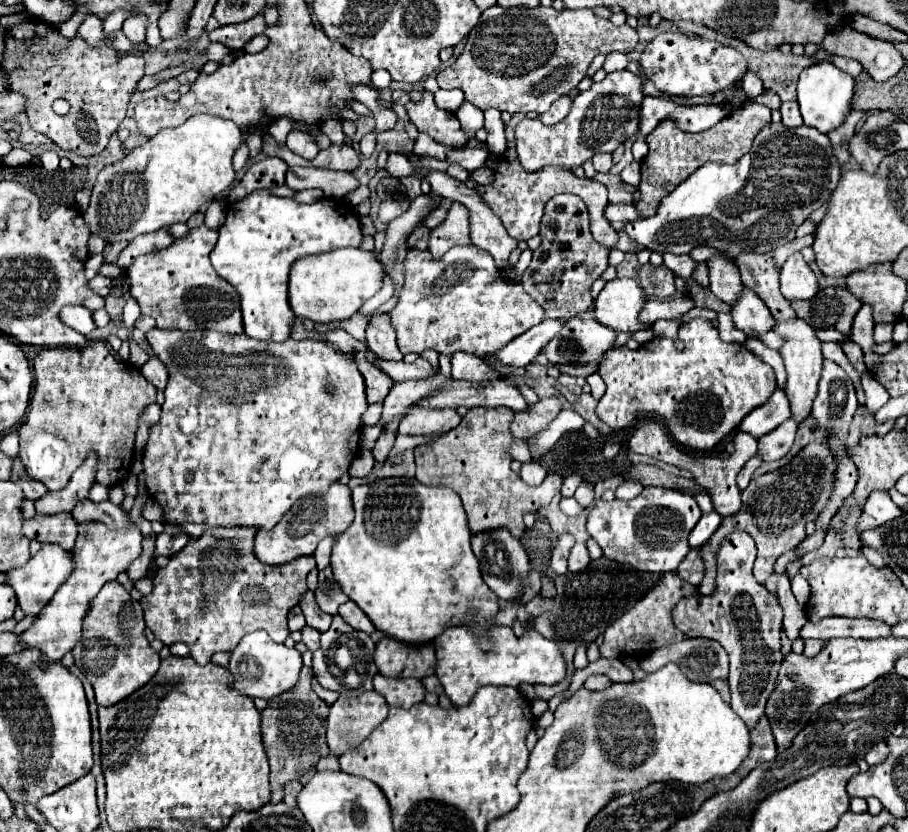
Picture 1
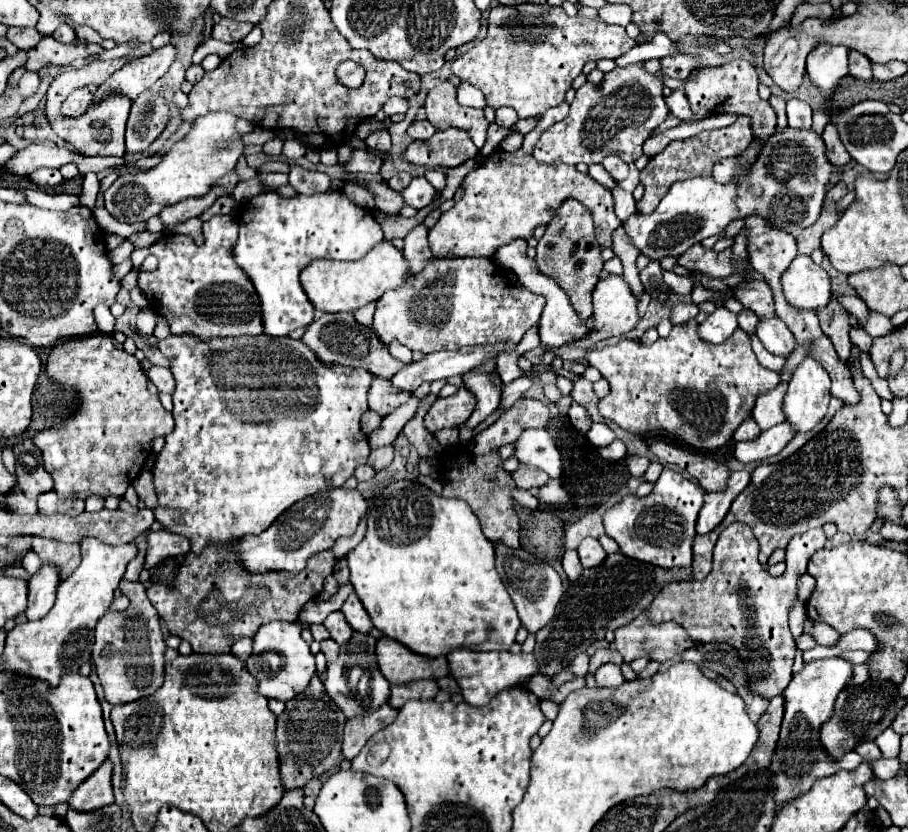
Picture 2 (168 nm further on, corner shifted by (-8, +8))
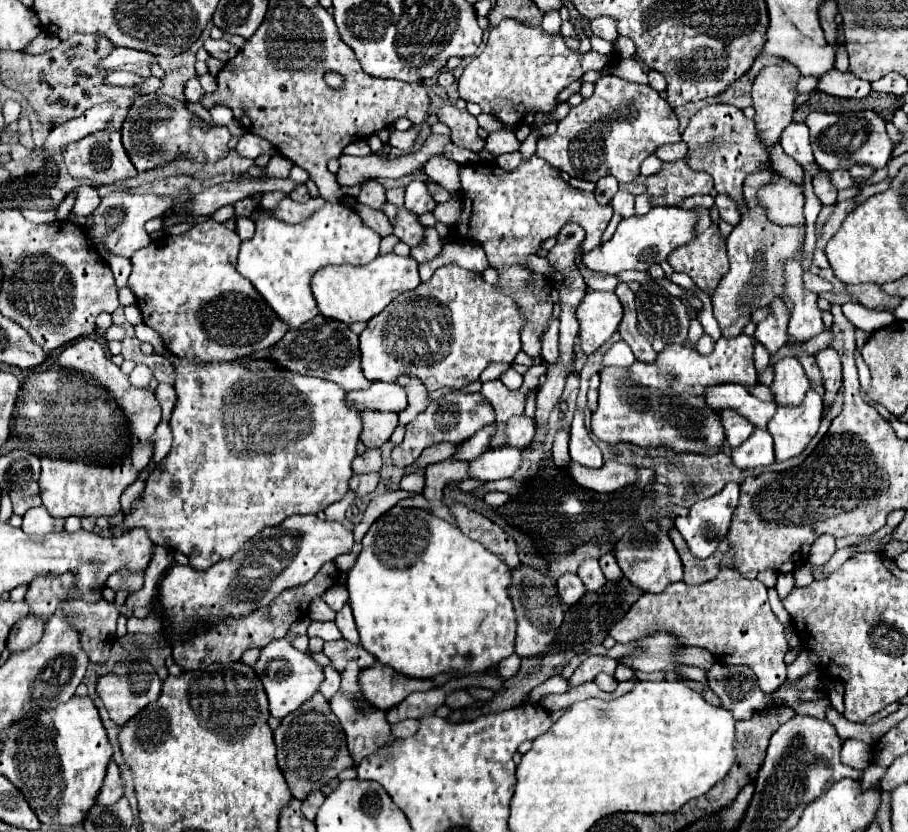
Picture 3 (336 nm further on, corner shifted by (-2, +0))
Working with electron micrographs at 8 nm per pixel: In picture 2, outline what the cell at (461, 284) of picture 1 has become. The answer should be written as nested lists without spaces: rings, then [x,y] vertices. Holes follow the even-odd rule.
[[[455,258],[455,260],[433,260],[423,272],[409,278],[409,282],[399,290],[385,292],[375,310],[373,330],[383,346],[397,340],[409,350],[431,354],[437,350],[459,350],[463,346],[495,344],[495,342],[519,342],[527,328],[539,322],[545,300],[529,292],[527,288],[517,290],[507,278],[497,278],[497,266],[493,260],[479,258]]]

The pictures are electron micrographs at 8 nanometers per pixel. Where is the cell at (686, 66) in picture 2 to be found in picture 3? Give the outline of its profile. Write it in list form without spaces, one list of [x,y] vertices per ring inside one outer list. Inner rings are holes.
[[[649,70],[649,86],[655,88],[657,92],[661,92],[661,90],[667,88],[667,80],[665,80],[665,76],[663,76],[661,72],[657,72],[657,70]]]

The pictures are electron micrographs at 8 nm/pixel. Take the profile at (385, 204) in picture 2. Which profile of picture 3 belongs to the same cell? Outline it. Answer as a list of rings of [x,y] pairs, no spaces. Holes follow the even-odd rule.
[[[403,206],[397,210],[397,218],[393,222],[393,234],[401,238],[409,246],[417,246],[423,236],[423,226],[419,224],[417,216],[405,210]]]

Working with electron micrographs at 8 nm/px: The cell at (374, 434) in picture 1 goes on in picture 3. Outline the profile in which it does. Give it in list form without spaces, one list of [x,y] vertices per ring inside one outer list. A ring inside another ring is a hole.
[[[365,410],[363,412],[363,432],[361,440],[365,442],[367,448],[381,446],[387,442],[397,428],[397,412],[381,412],[381,410]]]

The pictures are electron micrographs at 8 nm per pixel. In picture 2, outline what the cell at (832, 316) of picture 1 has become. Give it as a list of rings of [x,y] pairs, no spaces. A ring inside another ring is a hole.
[[[833,296],[825,308],[819,308],[817,316],[821,322],[821,330],[833,342],[837,356],[843,362],[847,362],[849,354],[851,354],[851,340],[849,340],[851,322],[847,318],[845,308],[837,302],[837,296]]]

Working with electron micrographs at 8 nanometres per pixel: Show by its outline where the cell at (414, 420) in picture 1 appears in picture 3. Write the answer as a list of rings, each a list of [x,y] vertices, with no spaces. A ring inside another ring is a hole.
[[[451,392],[445,396],[445,402],[431,402],[425,412],[421,412],[413,422],[407,424],[405,440],[393,448],[393,464],[397,466],[411,466],[419,454],[437,442],[463,442],[471,438],[477,430],[481,430],[485,424],[491,424],[495,420],[493,408],[489,402],[481,398],[481,394],[463,394],[463,392]]]

